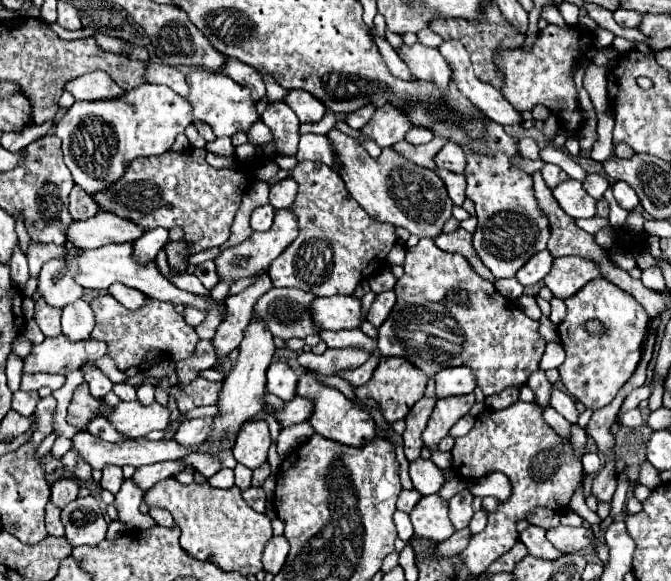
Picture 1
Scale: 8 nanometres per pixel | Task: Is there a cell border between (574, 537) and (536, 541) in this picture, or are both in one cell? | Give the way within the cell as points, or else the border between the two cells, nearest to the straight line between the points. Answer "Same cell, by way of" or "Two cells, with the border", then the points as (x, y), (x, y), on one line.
Two cells, with the border (547, 531), (547, 541), (551, 542), (551, 545), (555, 546), (558, 550), (560, 550), (560, 552), (563, 552), (563, 554)

